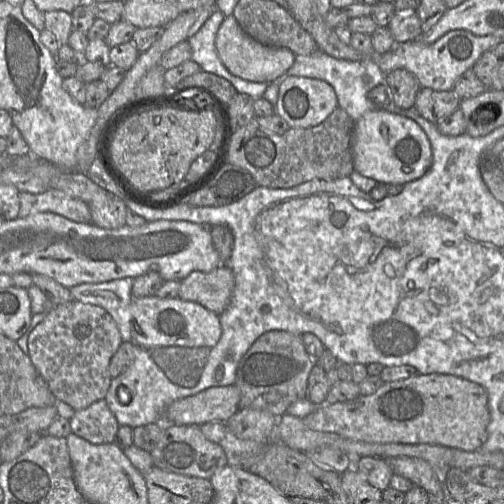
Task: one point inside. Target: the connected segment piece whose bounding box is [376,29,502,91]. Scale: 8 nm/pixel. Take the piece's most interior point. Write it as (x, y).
(438, 65)

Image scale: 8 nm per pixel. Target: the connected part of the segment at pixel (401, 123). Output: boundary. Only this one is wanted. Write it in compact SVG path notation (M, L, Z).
M386 110L366 112L354 123L351 145L354 170L384 184L402 184L423 177L432 165L432 147L411 118Z

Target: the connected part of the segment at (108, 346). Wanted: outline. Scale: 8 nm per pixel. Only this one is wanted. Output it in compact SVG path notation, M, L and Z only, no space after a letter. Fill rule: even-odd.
M71 300L49 307L46 316L28 337L28 355L56 399L78 411L105 398L111 377L108 366L122 343L120 331L111 315L102 307Z

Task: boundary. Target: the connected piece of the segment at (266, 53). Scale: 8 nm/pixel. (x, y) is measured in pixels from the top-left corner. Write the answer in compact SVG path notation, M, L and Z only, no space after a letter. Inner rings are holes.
M232 14L226 16L219 27L215 45L221 62L230 73L251 82L272 83L292 67L296 58L288 48L265 46L254 40L242 30Z

